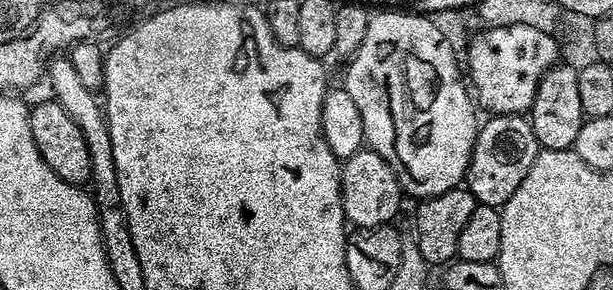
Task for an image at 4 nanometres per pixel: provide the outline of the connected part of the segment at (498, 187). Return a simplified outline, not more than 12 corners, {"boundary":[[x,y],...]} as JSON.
{"boundary":[[522,114],[486,119],[466,189],[502,208],[541,149]]}

